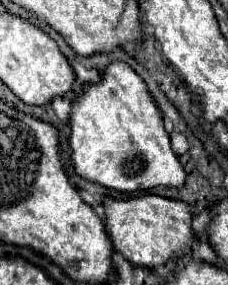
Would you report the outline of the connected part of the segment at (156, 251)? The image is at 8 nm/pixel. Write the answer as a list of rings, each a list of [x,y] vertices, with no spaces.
[[[155,194],[137,198],[103,198],[105,230],[115,252],[123,254],[135,266],[163,266],[169,260],[181,258],[191,248],[191,214],[185,202]]]

